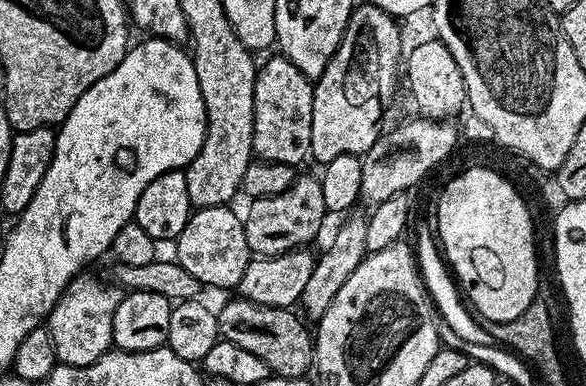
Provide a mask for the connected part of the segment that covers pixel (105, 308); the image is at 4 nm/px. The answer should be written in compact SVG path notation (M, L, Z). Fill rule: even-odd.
M75 278L47 316L47 328L53 337L56 360L60 364L84 367L95 363L112 348L113 316L124 292L120 286L108 284L95 279Z

